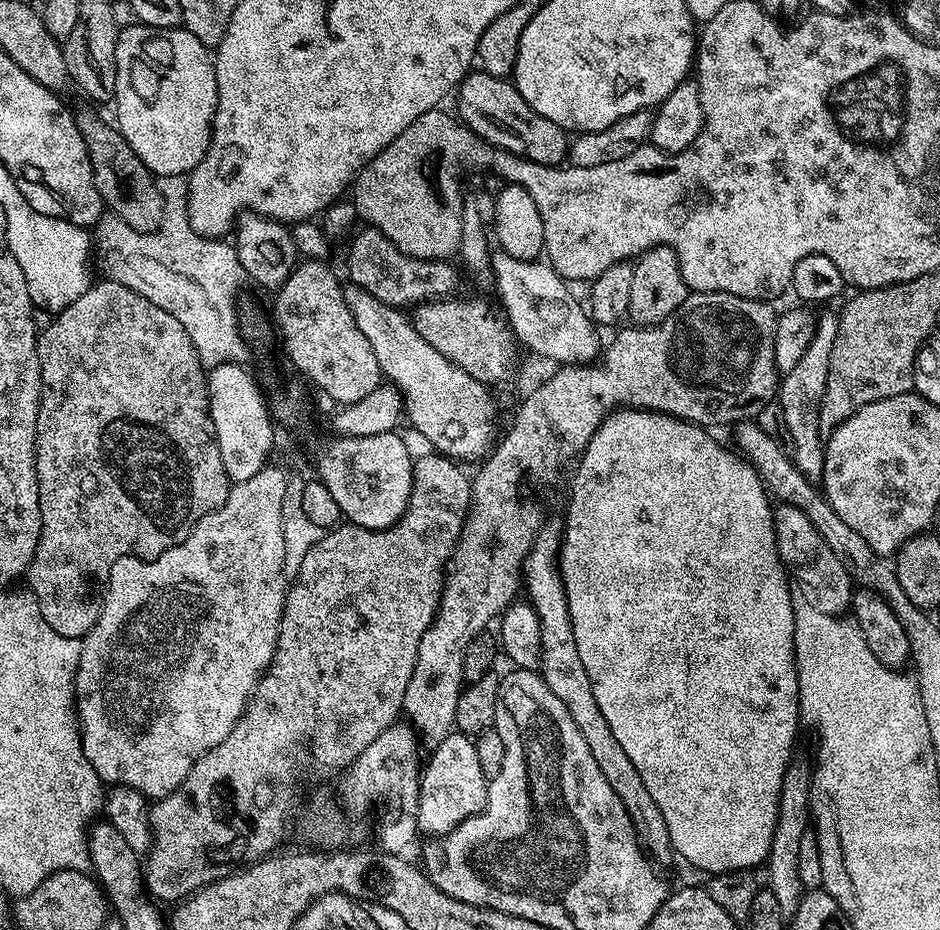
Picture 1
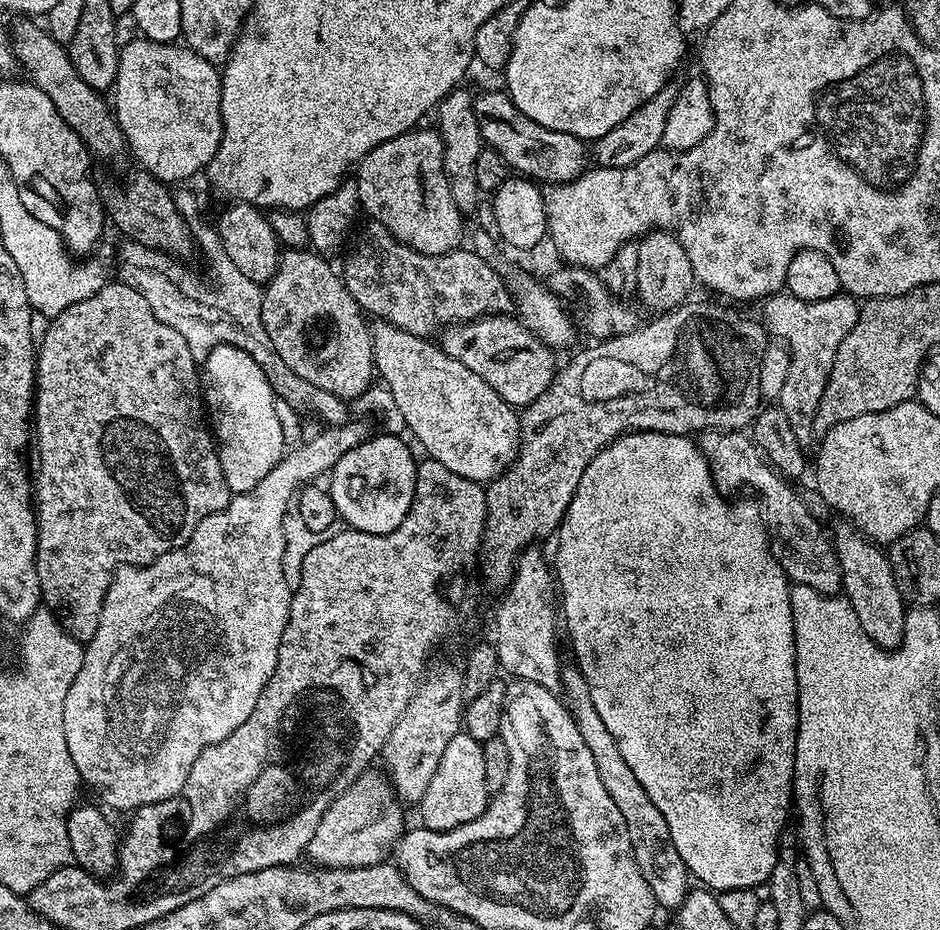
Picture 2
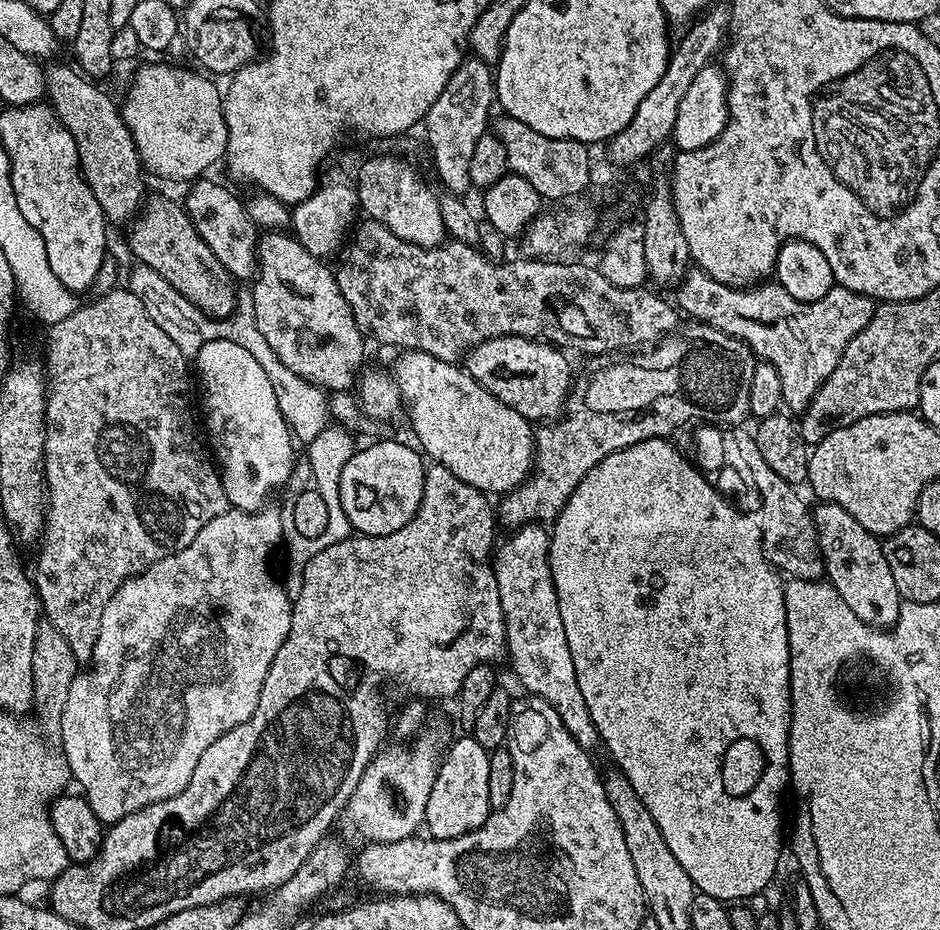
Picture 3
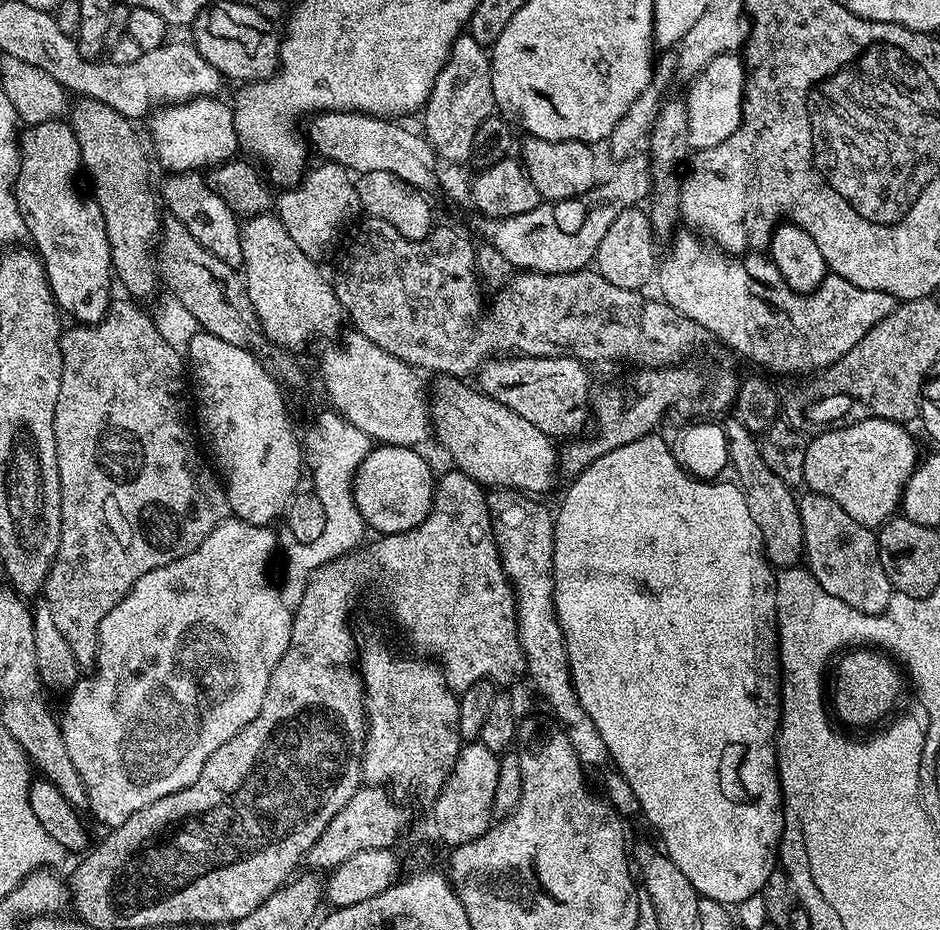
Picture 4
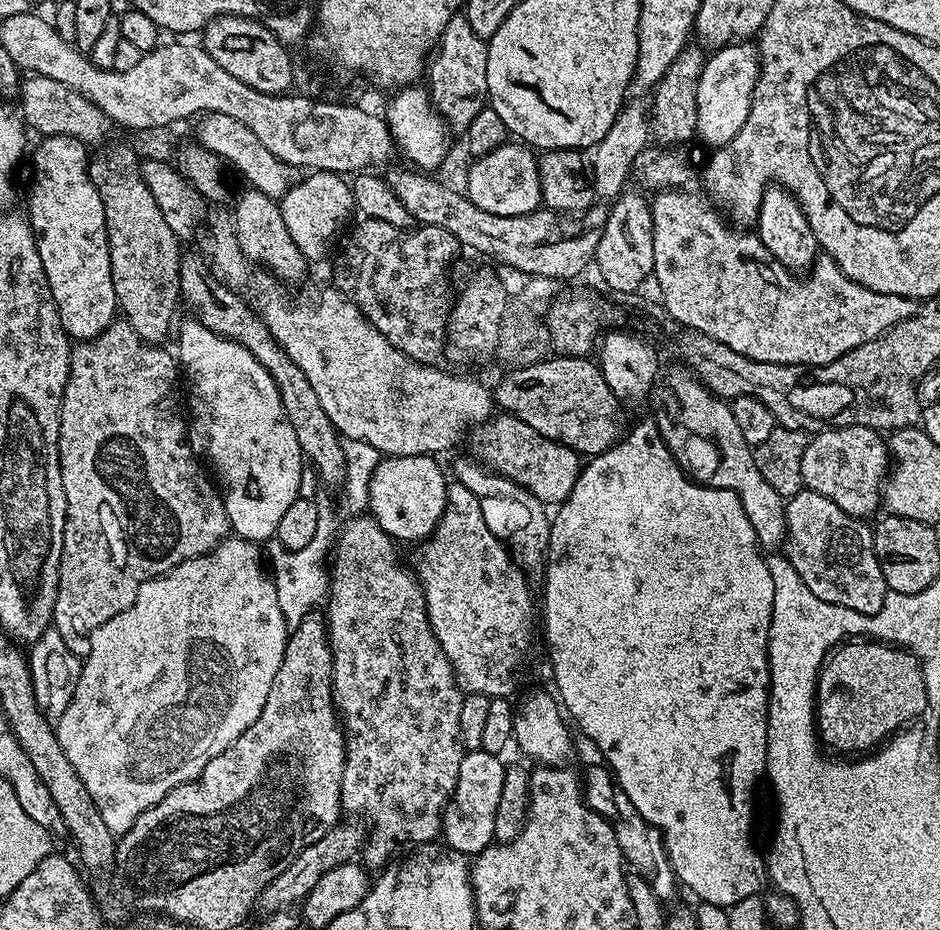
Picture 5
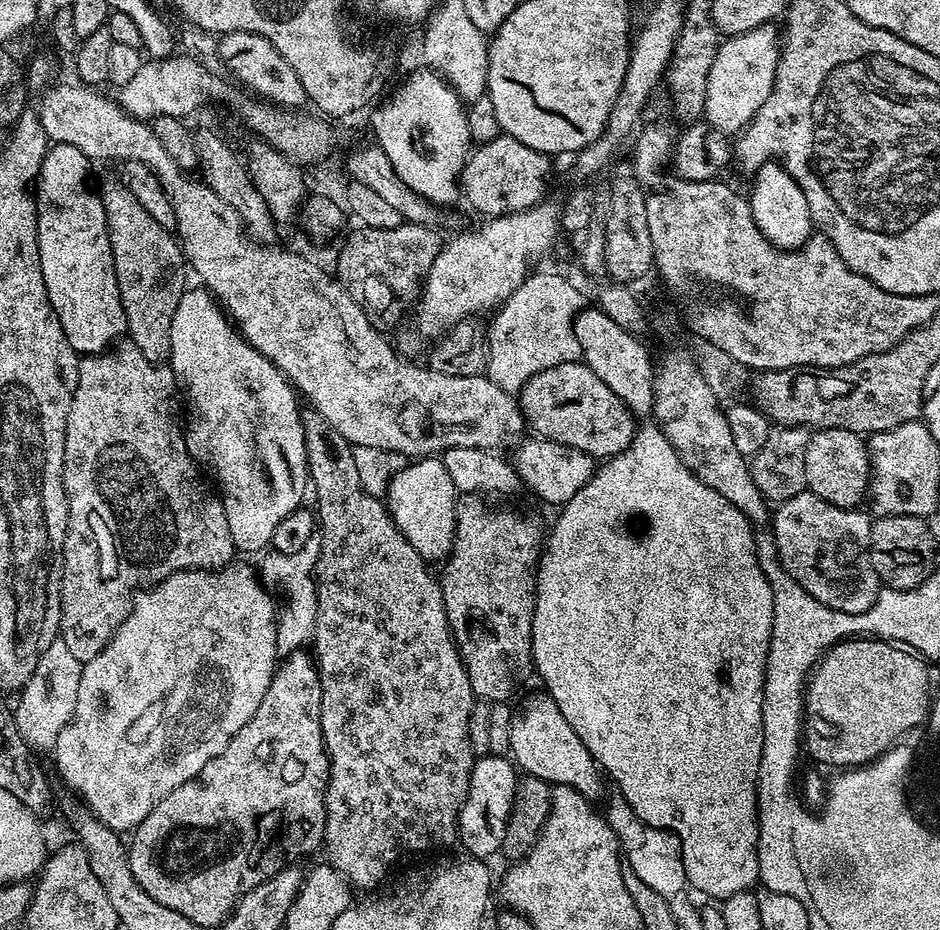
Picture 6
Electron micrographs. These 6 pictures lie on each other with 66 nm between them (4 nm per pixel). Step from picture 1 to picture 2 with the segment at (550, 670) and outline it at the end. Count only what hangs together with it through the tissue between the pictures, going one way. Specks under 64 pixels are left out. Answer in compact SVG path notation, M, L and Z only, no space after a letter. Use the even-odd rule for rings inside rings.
M568 662L561 667L560 687L562 699L578 726L578 734L582 734L586 746L590 746L594 766L598 766L598 778L602 778L602 786L606 786L610 798L614 798L614 806L618 806L626 822L626 834L630 838L634 862L638 870L642 870L642 878L646 878L646 886L650 886L657 905L661 909L679 908L689 894L690 877L686 862L682 862L678 849L674 847L674 838L670 838L666 818L658 814L658 806L650 802L650 794L642 790L642 782L638 782L634 770L626 766L626 758L622 758L622 750L618 750L618 742L614 734L606 730L598 710L594 710L594 702L590 702L590 686L586 686L586 678L575 663Z

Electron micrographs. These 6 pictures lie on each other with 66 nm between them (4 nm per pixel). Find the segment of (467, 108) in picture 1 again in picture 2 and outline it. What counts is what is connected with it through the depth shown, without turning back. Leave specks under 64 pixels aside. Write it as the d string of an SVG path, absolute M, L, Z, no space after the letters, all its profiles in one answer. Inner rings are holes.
M499 91L484 92L475 97L481 141L498 153L513 173L533 182L551 186L577 180L586 168L585 141L579 140L574 134L562 134L562 130L538 126L538 122L526 118L526 114L514 106L507 91Z

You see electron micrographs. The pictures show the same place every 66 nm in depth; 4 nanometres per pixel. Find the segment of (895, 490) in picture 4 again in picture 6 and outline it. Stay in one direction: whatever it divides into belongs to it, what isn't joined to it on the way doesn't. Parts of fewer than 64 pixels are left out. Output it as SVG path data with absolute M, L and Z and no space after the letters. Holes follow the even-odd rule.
M822 428L809 435L806 446L807 491L839 508L856 508L859 500L865 499L868 491L868 478L871 475L872 462L868 455L865 437L861 433L851 432L845 428Z

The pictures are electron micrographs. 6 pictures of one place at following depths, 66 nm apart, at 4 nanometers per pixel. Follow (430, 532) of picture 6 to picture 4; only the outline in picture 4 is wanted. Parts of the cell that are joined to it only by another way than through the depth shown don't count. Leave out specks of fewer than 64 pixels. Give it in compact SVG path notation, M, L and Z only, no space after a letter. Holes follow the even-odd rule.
M393 444L373 447L361 462L352 483L353 500L357 504L365 525L376 534L398 534L414 530L430 514L432 495L436 489L434 472L416 448L403 448Z

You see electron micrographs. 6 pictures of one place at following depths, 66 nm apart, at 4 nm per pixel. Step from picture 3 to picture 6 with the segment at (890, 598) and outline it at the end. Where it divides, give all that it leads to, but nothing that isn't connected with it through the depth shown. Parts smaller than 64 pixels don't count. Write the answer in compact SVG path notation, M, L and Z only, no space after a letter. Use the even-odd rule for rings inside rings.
M810 491L779 501L770 520L776 536L776 554L780 564L818 602L846 614L862 614L874 606L882 585L868 553L872 520L867 511L839 508Z

